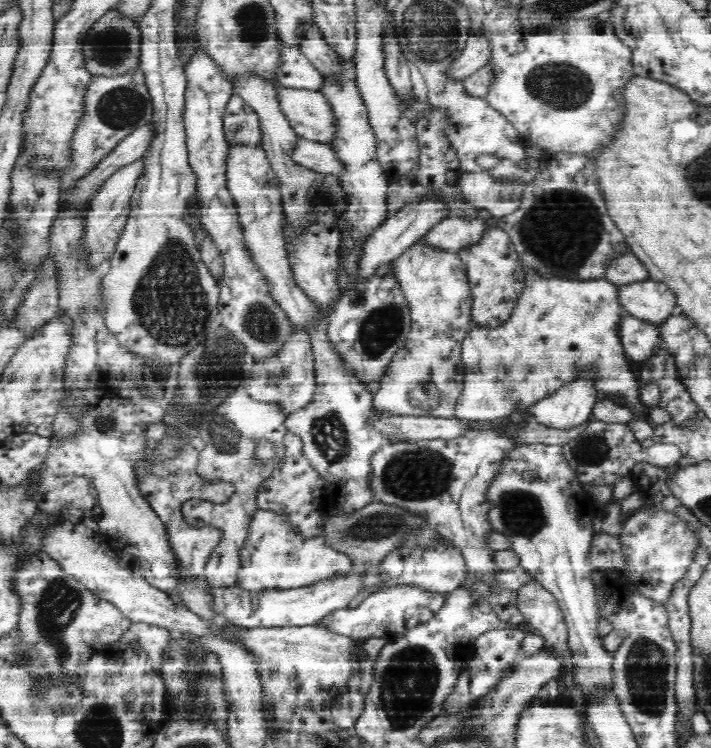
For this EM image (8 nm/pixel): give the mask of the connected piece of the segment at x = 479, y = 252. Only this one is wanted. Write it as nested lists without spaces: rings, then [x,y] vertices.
[[[498,225],[485,234],[477,245],[459,251],[460,258],[467,266],[468,279],[472,286],[472,320],[475,326],[500,326],[508,318],[526,288],[527,273],[520,255],[515,249],[511,236]]]

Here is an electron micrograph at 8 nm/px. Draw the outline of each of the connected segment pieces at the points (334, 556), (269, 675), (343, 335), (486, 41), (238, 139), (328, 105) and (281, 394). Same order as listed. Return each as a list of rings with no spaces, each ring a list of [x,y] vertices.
[[[262,509],[254,515],[251,522],[250,536],[241,550],[241,563],[237,584],[246,590],[304,586],[350,568],[349,555],[332,548],[327,541],[327,534],[302,541],[302,537],[298,537],[288,529],[288,525],[284,525],[282,518]]]
[[[317,625],[300,626],[300,627],[259,627],[248,630],[244,636],[242,636],[244,645],[250,649],[250,651],[256,653],[260,657],[260,669],[262,669],[264,695],[266,695],[267,708],[265,713],[270,715],[268,711],[268,704],[274,707],[273,716],[275,716],[279,722],[283,724],[286,730],[294,732],[322,732],[324,730],[342,730],[353,729],[357,720],[360,718],[362,711],[364,710],[364,704],[368,698],[368,694],[372,692],[372,683],[374,682],[376,675],[376,662],[370,660],[366,650],[363,648],[361,640],[352,639],[350,636],[340,635],[338,633],[331,632],[327,627],[320,627]]]
[[[390,260],[387,263],[388,270],[382,276],[376,276],[373,273],[366,280],[351,283],[349,288],[344,290],[336,310],[328,318],[328,336],[334,343],[334,346],[344,355],[347,363],[355,368],[355,375],[359,376],[366,383],[384,376],[384,369],[390,364],[393,356],[404,344],[413,323],[407,298],[404,296],[402,285],[396,278],[395,270],[393,269],[394,263],[394,260]]]
[[[488,32],[471,34],[468,37],[464,52],[451,68],[451,76],[465,78],[474,70],[486,66],[488,62],[491,62],[491,40]]]
[[[233,94],[227,104],[223,131],[224,139],[231,148],[263,149],[263,129],[259,116],[241,96]]]
[[[284,87],[277,93],[284,114],[302,138],[319,144],[334,144],[339,131],[339,118],[331,100],[322,91]]]
[[[296,330],[292,338],[288,341],[278,355],[273,356],[269,361],[263,363],[250,364],[246,369],[248,382],[246,388],[250,396],[260,402],[279,402],[286,414],[292,414],[297,410],[302,410],[309,406],[315,397],[317,387],[315,364],[308,337],[304,332]]]

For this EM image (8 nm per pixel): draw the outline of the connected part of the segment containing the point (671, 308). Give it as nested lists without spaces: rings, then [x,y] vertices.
[[[652,280],[620,287],[619,299],[628,316],[656,325],[665,323],[671,316],[684,315],[678,296],[662,282]]]

